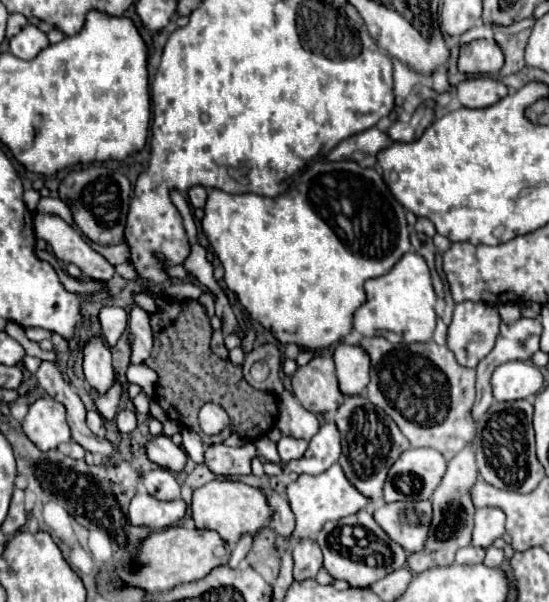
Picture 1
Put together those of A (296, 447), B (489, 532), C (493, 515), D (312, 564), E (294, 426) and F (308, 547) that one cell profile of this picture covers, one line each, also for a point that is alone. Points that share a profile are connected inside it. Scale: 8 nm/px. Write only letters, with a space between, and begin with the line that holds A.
A
B C
D F
E

